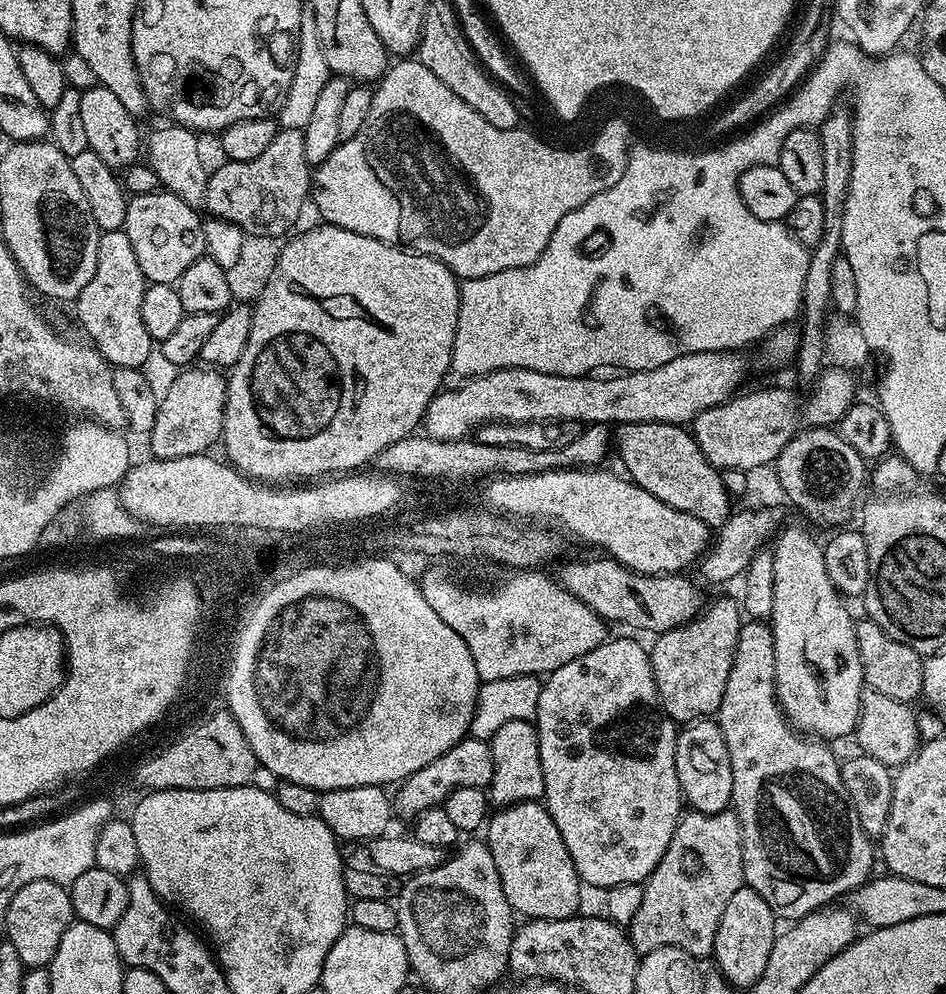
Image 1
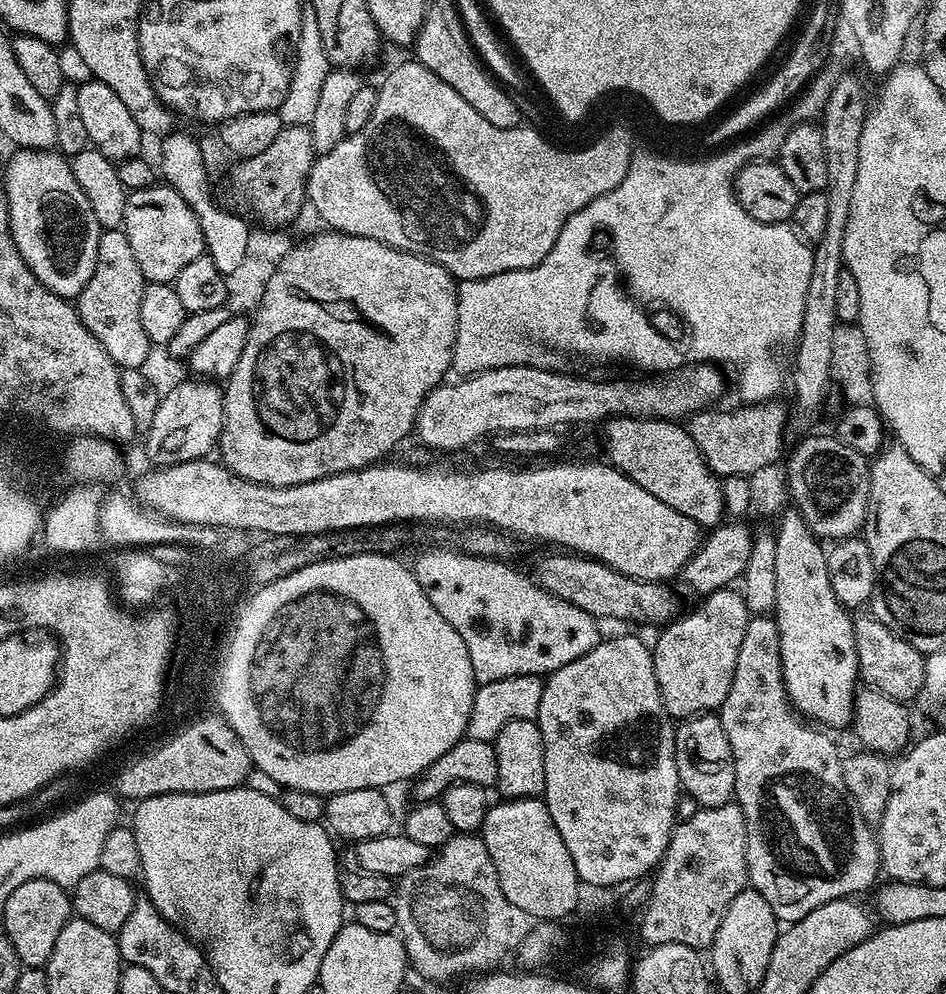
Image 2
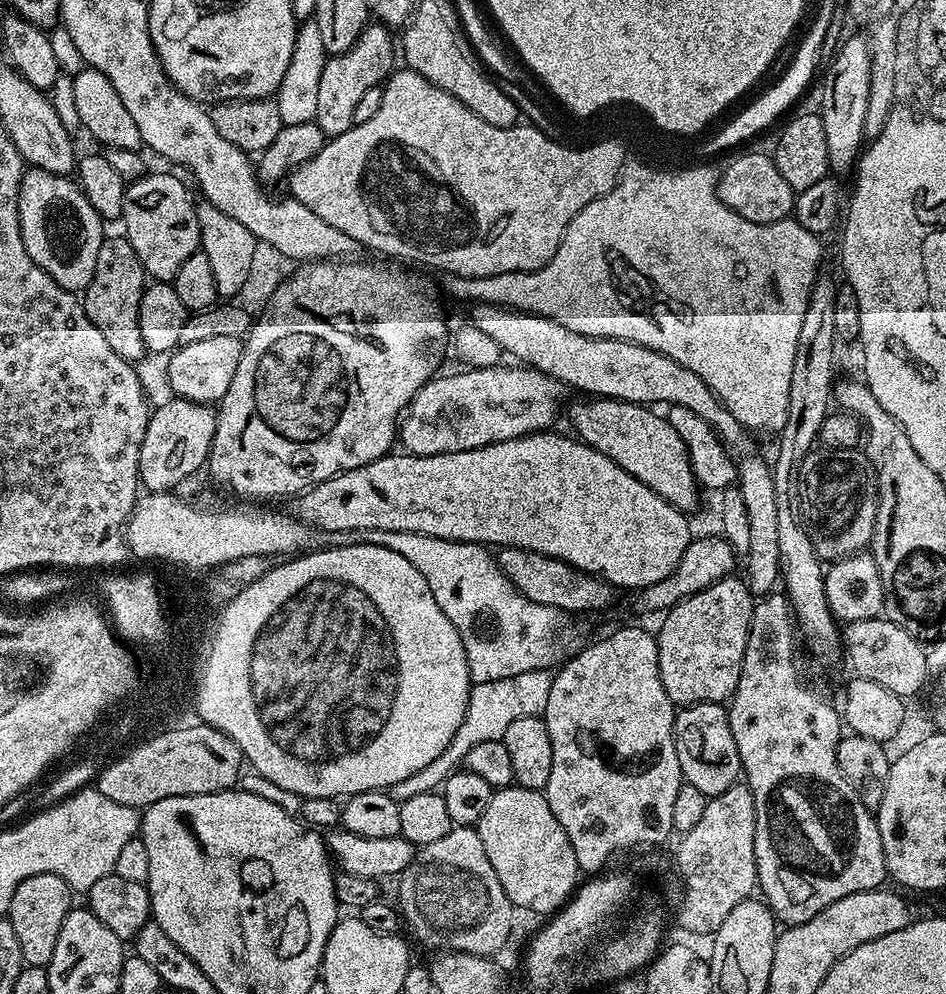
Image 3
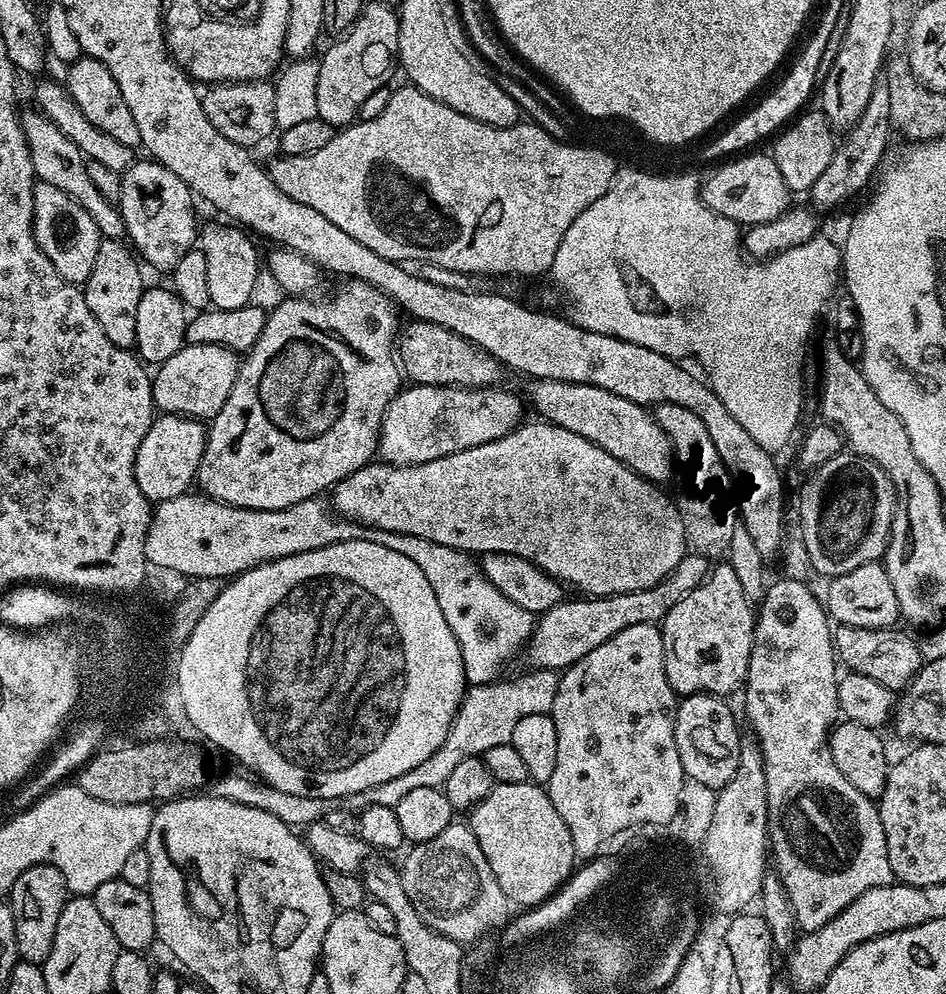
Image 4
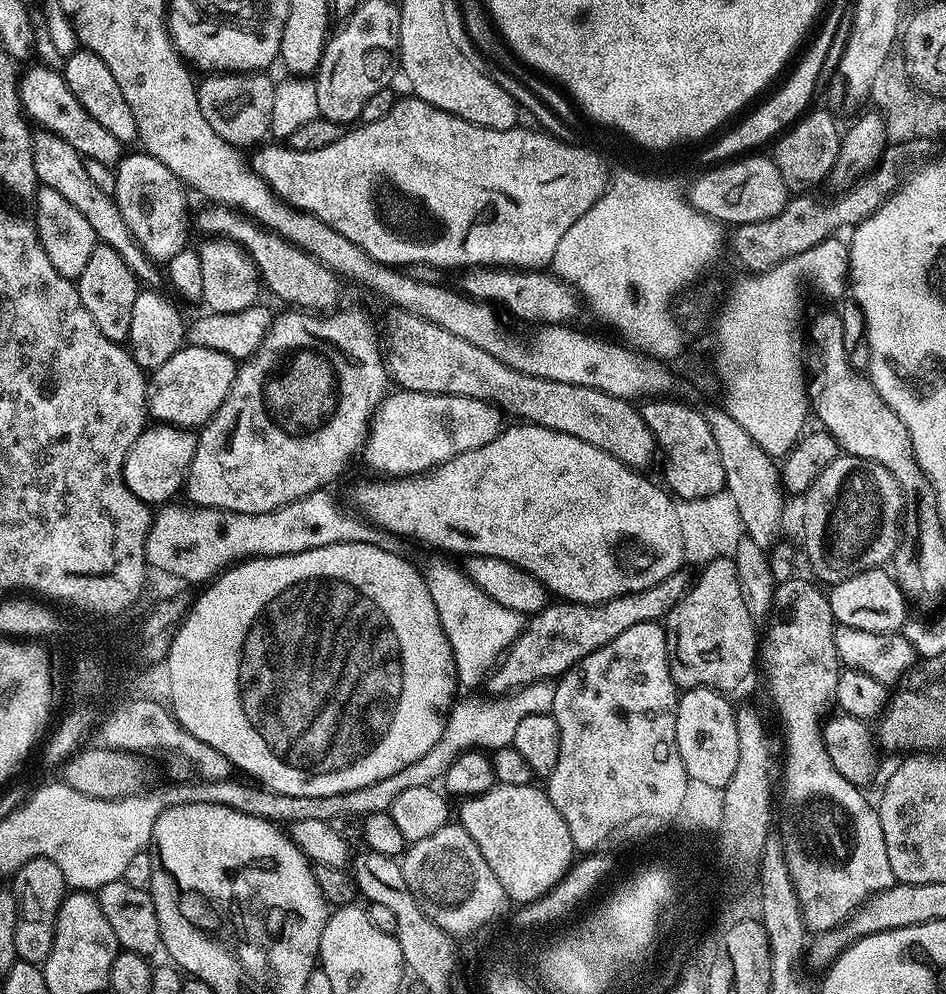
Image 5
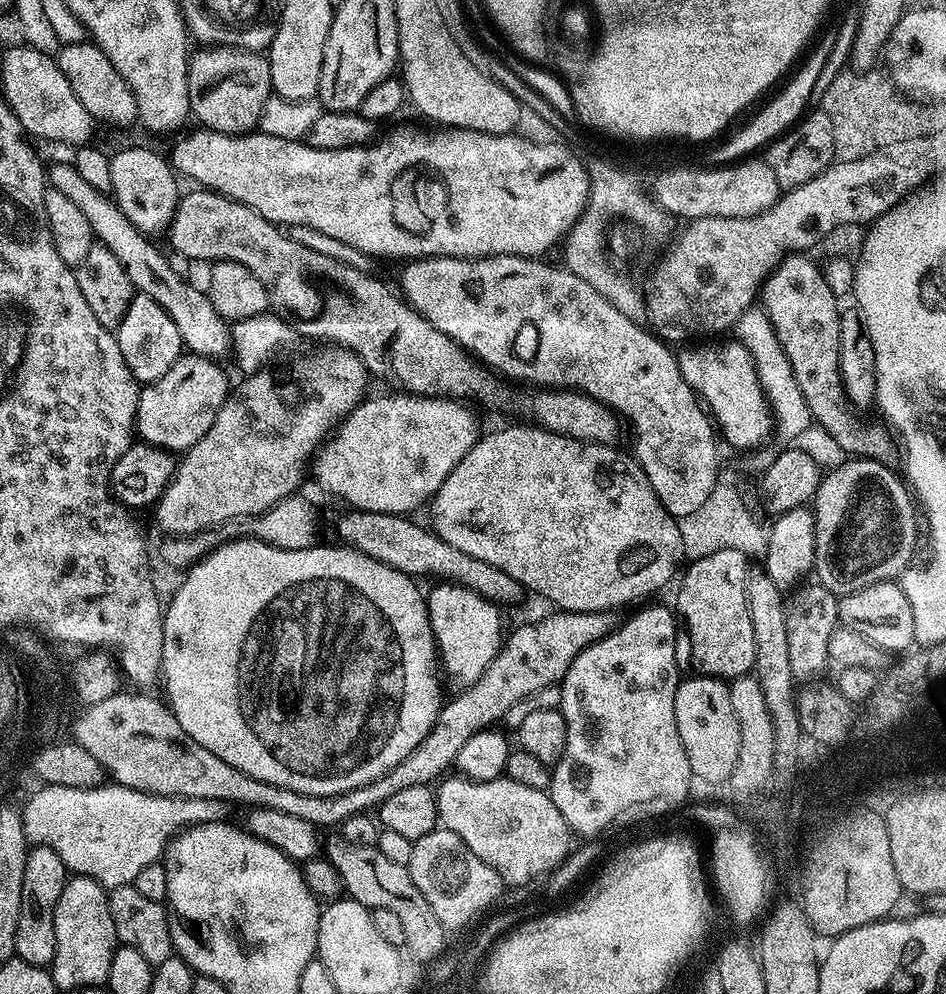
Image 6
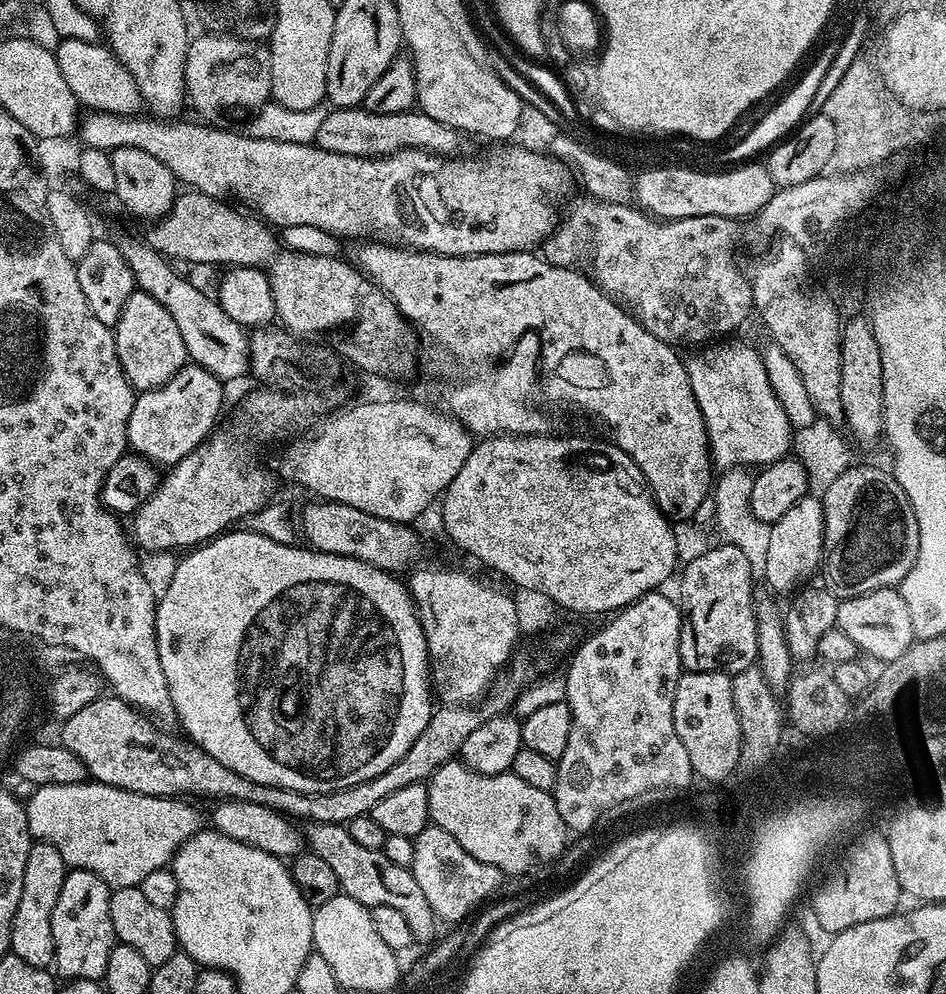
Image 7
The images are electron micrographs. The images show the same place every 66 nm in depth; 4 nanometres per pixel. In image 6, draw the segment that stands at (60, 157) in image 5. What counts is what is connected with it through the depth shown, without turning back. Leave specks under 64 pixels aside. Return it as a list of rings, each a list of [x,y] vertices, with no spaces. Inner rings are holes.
[[[72,162],[56,164],[53,168],[51,165],[47,169],[46,180],[51,188],[58,190],[58,194],[70,198],[70,202],[78,206],[78,211],[85,216],[86,222],[90,222],[93,237],[99,243],[105,244],[110,254],[118,258],[118,262],[122,262],[133,289],[141,296],[154,298],[154,302],[158,302],[158,306],[162,306],[162,310],[170,314],[174,326],[178,326],[181,345],[189,353],[220,358],[223,352],[225,355],[229,351],[229,325],[220,317],[218,310],[214,310],[207,291],[203,287],[195,288],[194,285],[187,284],[185,277],[174,270],[171,259],[167,255],[164,257],[148,241],[151,239],[132,225],[130,218],[122,214],[122,210],[109,193],[94,190],[94,186],[90,186],[90,182],[86,182],[82,179],[82,174],[78,174],[75,163]]]

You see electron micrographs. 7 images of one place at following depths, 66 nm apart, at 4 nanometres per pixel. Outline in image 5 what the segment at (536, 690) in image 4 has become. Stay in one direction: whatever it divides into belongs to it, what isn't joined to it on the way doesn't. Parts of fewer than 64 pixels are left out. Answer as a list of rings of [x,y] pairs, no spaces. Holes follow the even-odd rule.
[[[540,681],[506,697],[487,698],[488,700],[466,698],[455,701],[449,709],[443,733],[440,735],[444,742],[434,752],[428,750],[417,762],[403,767],[400,770],[400,782],[406,784],[406,789],[433,785],[443,779],[444,773],[461,753],[475,748],[495,750],[509,747],[523,718],[530,717],[531,714],[551,713],[556,693],[556,685],[553,681]]]

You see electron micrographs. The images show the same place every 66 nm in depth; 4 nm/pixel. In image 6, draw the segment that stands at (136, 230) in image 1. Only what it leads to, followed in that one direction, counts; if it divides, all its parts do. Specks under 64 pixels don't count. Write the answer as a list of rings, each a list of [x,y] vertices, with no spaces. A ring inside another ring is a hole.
[[[128,148],[125,152],[118,153],[117,156],[113,155],[111,161],[112,192],[122,214],[126,214],[126,218],[130,218],[132,225],[142,233],[153,234],[152,232],[160,232],[163,228],[165,231],[171,225],[172,219],[176,217],[176,208],[180,204],[182,195],[182,188],[176,185],[178,176],[171,163],[165,157],[163,160],[158,153],[151,152],[148,148]]]

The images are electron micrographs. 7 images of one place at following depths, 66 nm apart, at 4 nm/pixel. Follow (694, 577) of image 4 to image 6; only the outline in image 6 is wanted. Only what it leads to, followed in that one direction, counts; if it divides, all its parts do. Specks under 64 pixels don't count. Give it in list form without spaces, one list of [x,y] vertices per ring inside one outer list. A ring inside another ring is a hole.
[[[552,610],[549,616],[536,620],[533,624],[524,624],[512,633],[496,651],[496,657],[486,666],[486,670],[473,682],[467,685],[460,696],[453,697],[445,704],[454,710],[456,724],[466,724],[468,736],[475,732],[493,727],[495,720],[503,721],[516,702],[528,695],[535,694],[544,688],[559,685],[564,679],[566,670],[594,642],[606,638],[618,627],[617,613],[610,612],[566,612]]]

